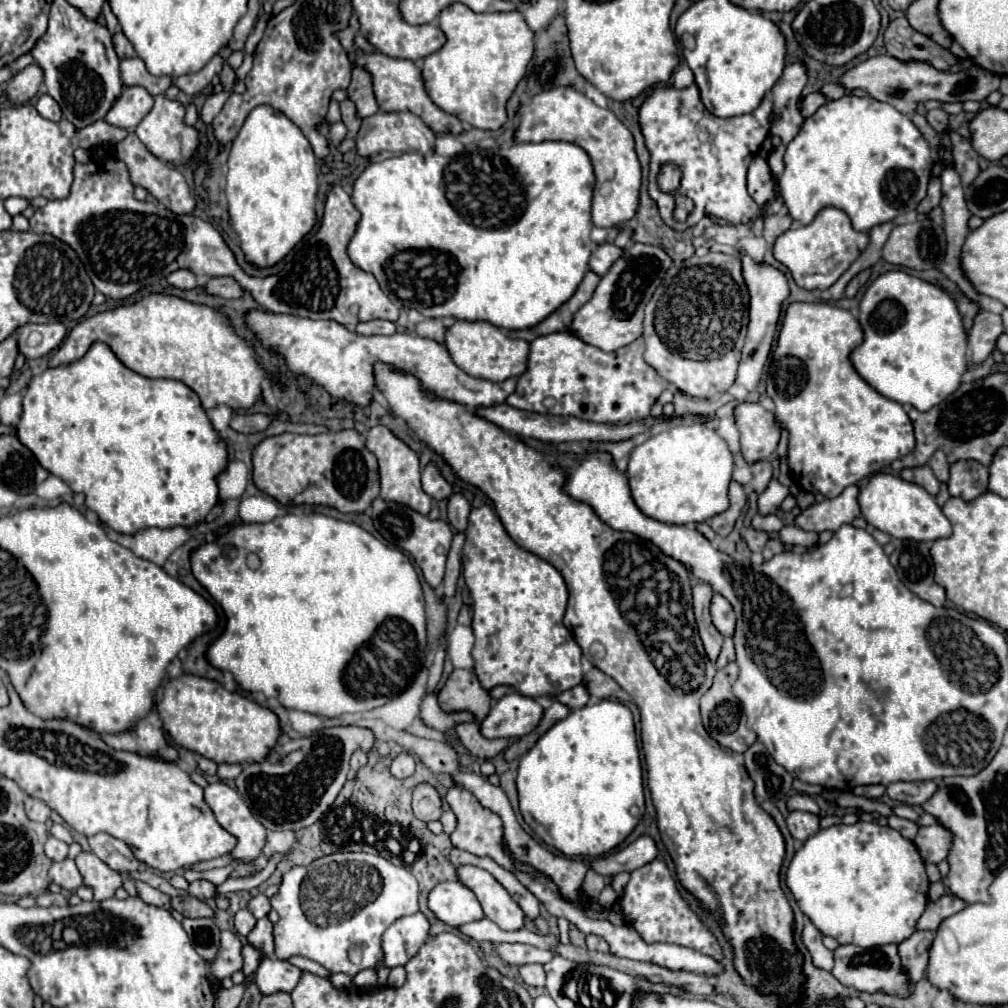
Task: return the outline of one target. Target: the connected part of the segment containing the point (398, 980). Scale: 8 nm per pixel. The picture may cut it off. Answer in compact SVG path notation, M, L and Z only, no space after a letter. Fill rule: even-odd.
M400 965L400 967L392 967L390 969L390 975L388 975L388 985L390 987L400 987L402 983L404 983L404 979L406 979L406 971L404 971L404 967Z

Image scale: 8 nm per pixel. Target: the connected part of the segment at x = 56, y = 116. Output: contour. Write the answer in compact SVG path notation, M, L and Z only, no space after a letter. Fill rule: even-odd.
M42 95L36 103L36 109L40 111L40 115L44 115L50 121L60 121L60 117L62 117L60 105L50 95Z

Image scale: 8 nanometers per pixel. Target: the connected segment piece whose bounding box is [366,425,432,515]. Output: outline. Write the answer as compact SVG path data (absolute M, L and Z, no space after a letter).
M376 425L368 431L366 435L366 447L370 453L376 455L378 459L378 465L380 465L380 497L382 499L388 499L388 501L394 501L394 503L400 503L400 505L406 505L422 515L428 515L430 511L430 505L432 505L432 499L430 495L424 493L422 485L420 485L420 461L418 461L418 455L402 441L398 439L388 427L384 425Z

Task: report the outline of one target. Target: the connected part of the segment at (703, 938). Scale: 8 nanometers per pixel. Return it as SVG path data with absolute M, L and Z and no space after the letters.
M652 861L644 867L638 867L630 873L630 881L624 889L624 895L620 897L624 921L634 927L642 939L648 943L674 943L688 949L694 949L698 953L710 955L714 959L722 959L722 951L714 935L702 925L698 915L688 907L688 903L680 897L676 889L676 881L670 875L670 869L664 861Z

